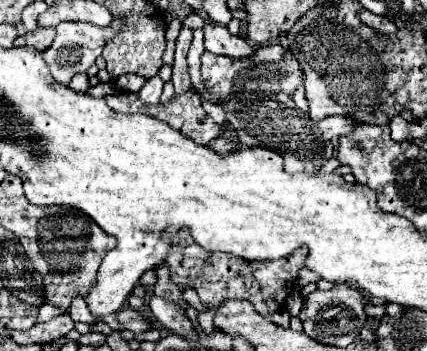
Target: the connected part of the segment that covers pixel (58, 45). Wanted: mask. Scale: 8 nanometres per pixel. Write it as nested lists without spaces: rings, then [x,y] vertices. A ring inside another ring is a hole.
[[[114,19],[108,27],[96,27],[92,23],[60,23],[58,25],[58,33],[52,41],[52,45],[42,51],[42,57],[44,57],[44,63],[48,65],[52,77],[56,83],[60,85],[68,85],[70,79],[76,75],[76,73],[86,73],[86,69],[96,61],[96,57],[102,53],[104,49],[104,43],[112,37],[112,35],[118,35],[124,27],[124,19]]]

